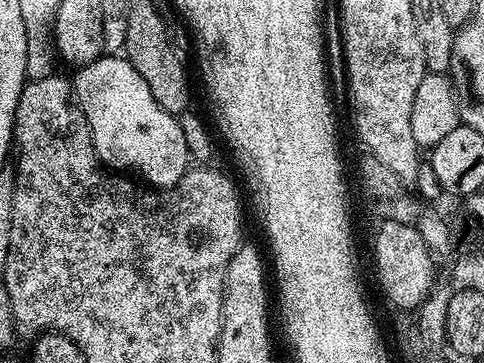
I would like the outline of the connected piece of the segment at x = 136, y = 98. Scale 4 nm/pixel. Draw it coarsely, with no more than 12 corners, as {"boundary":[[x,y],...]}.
{"boundary":[[120,55],[79,66],[94,151],[141,182],[190,168],[179,120]]}

